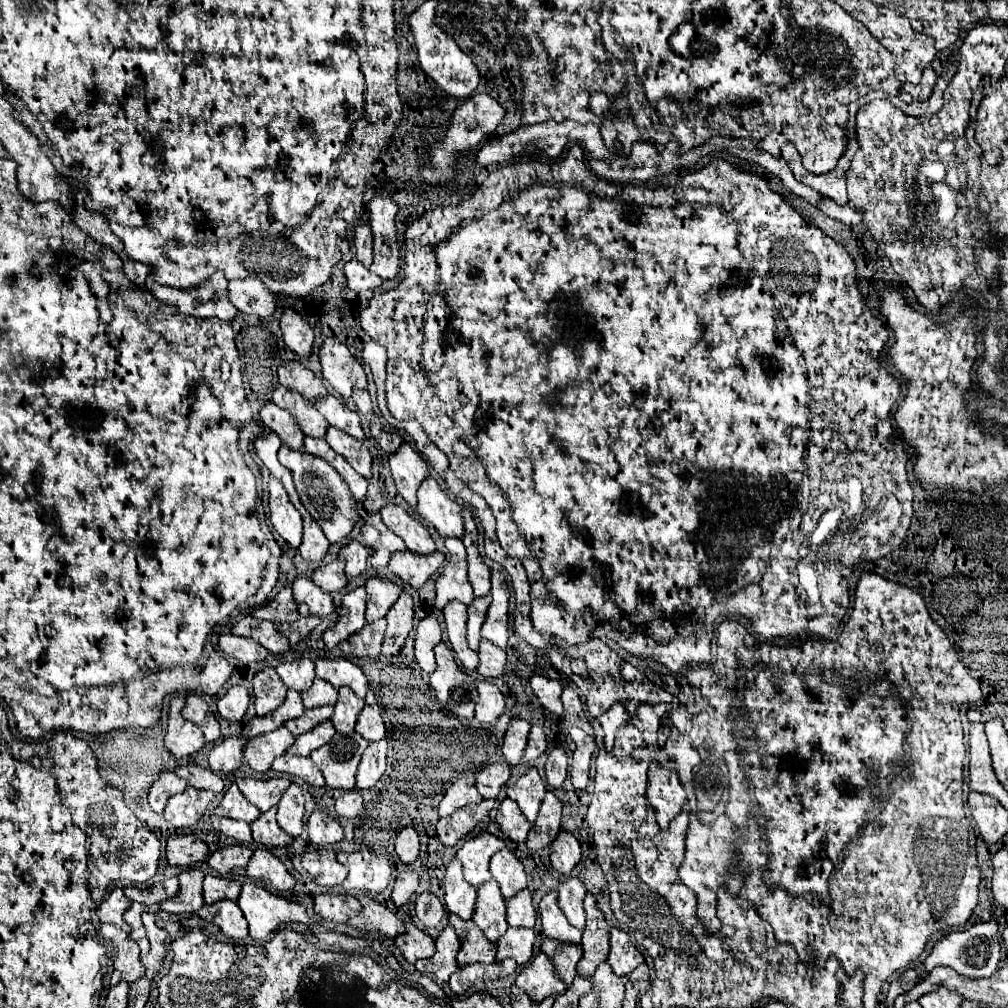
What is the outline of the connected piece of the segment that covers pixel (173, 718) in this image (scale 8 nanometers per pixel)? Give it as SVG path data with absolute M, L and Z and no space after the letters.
M175 695L169 707L169 725L165 735L165 747L175 757L187 757L197 753L205 745L203 733L195 727L195 723L183 719L181 711L185 707L185 695Z

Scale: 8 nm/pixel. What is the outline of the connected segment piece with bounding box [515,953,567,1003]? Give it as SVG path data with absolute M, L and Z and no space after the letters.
M541 953L517 975L515 985L525 991L533 1003L541 1003L545 997L557 997L567 991L567 985L555 979L551 961Z

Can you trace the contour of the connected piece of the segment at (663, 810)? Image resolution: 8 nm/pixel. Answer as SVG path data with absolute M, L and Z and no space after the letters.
M655 763L651 767L649 775L649 785L647 785L647 799L657 811L657 819L661 827L667 827L669 821L681 811L681 807L687 801L685 789L679 783L677 775L669 769L663 769Z

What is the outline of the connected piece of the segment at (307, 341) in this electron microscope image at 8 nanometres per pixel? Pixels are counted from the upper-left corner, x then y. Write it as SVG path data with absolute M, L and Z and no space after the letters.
M285 309L281 315L281 331L285 345L297 357L311 357L313 353L313 329L293 309Z

